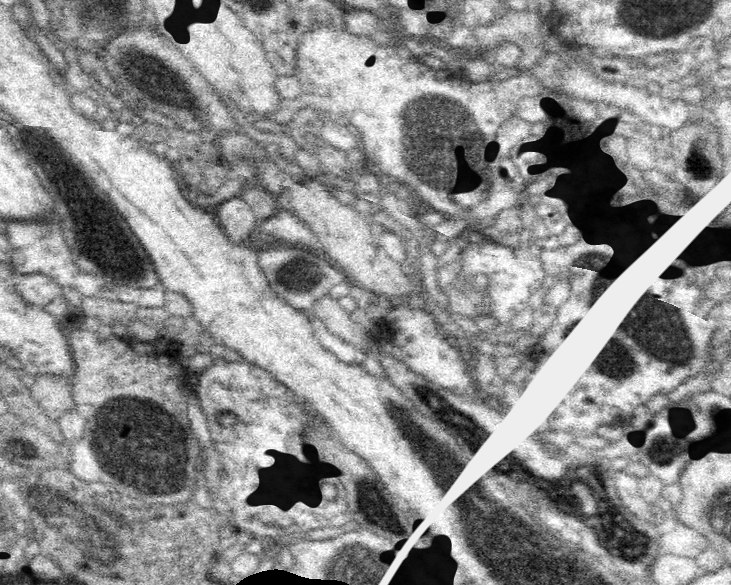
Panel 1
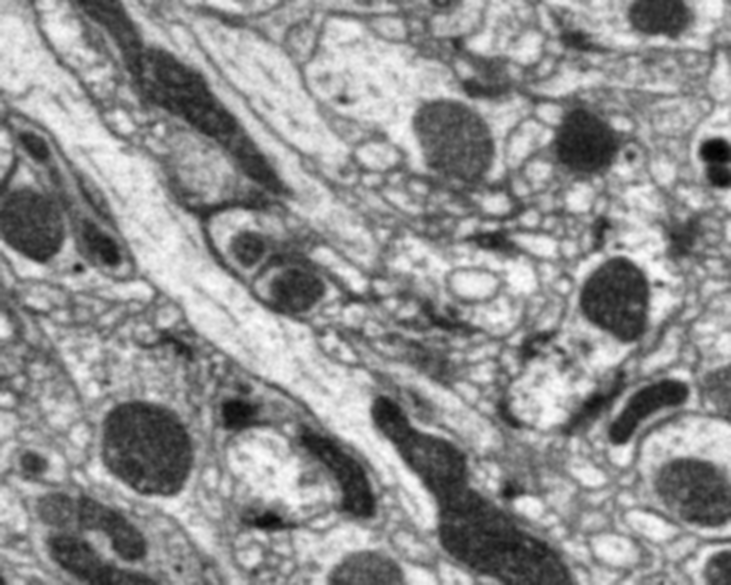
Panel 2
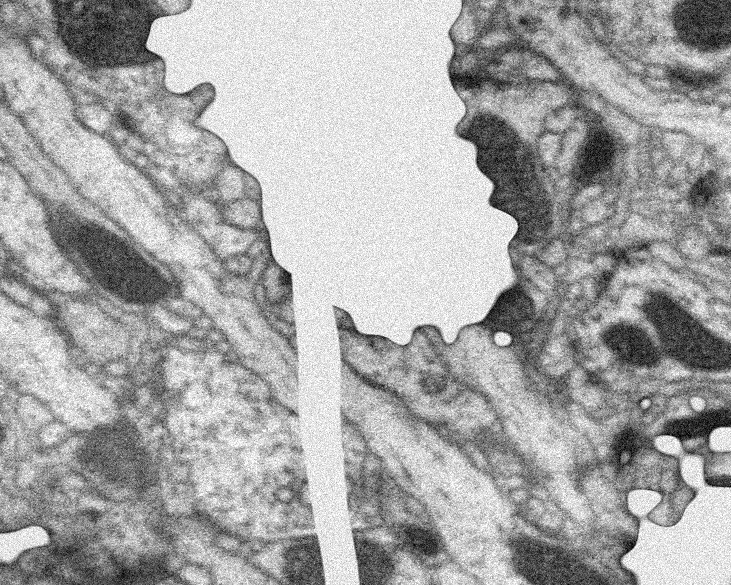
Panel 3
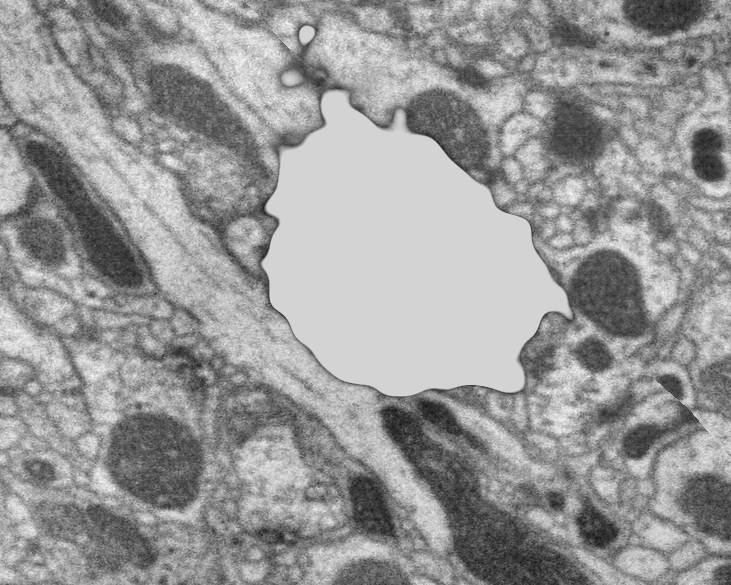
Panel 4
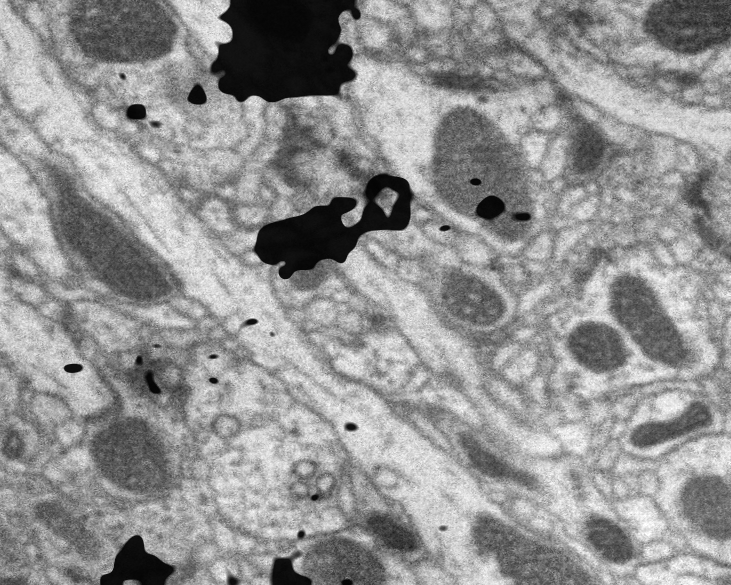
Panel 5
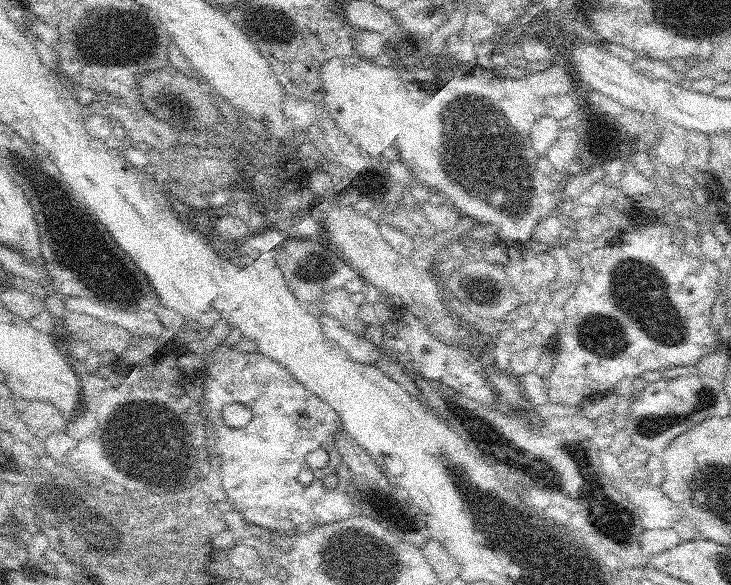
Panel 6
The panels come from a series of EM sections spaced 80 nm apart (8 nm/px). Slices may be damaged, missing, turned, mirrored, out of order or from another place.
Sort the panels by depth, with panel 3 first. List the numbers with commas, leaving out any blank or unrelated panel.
3, 5, 6, 1, 4, 2

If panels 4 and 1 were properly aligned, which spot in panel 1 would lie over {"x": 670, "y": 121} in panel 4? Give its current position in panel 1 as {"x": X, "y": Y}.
{"x": 660, "y": 122}

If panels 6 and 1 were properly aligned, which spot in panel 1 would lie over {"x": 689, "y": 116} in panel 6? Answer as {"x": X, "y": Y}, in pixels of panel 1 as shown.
{"x": 657, "y": 118}

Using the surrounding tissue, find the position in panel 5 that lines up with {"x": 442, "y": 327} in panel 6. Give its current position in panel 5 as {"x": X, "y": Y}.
{"x": 431, "y": 338}

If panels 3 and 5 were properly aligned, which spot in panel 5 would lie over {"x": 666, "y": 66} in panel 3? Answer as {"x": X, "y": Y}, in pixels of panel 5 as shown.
{"x": 650, "y": 68}

